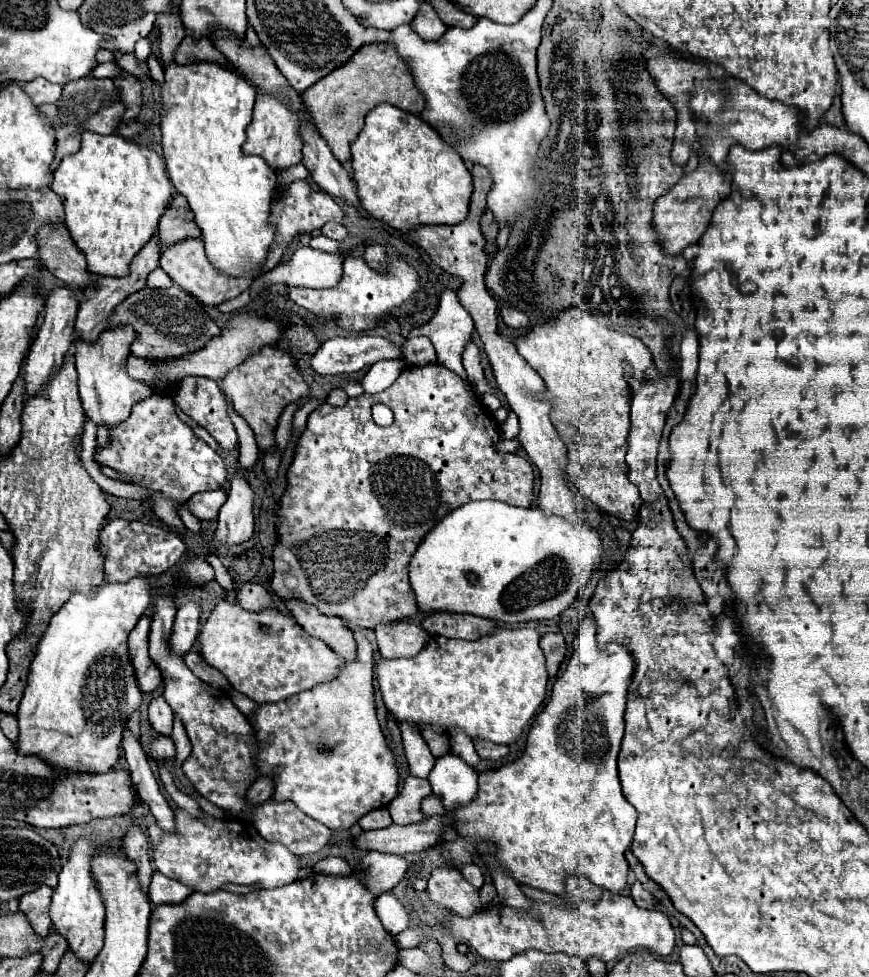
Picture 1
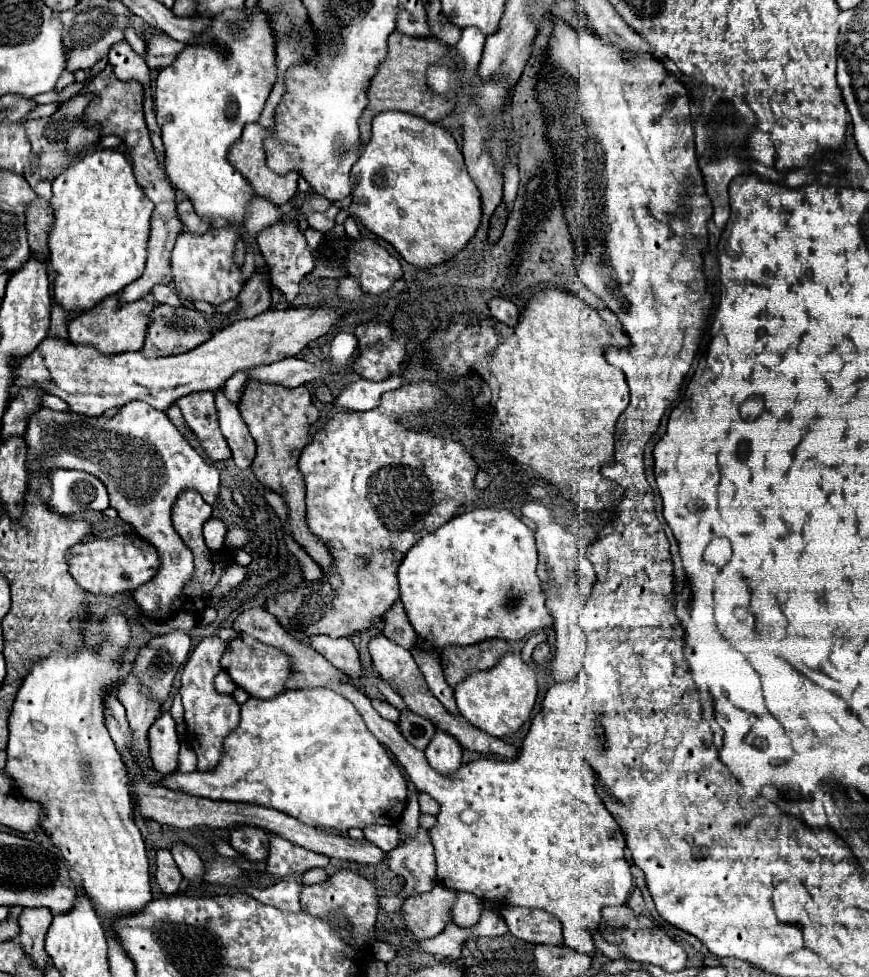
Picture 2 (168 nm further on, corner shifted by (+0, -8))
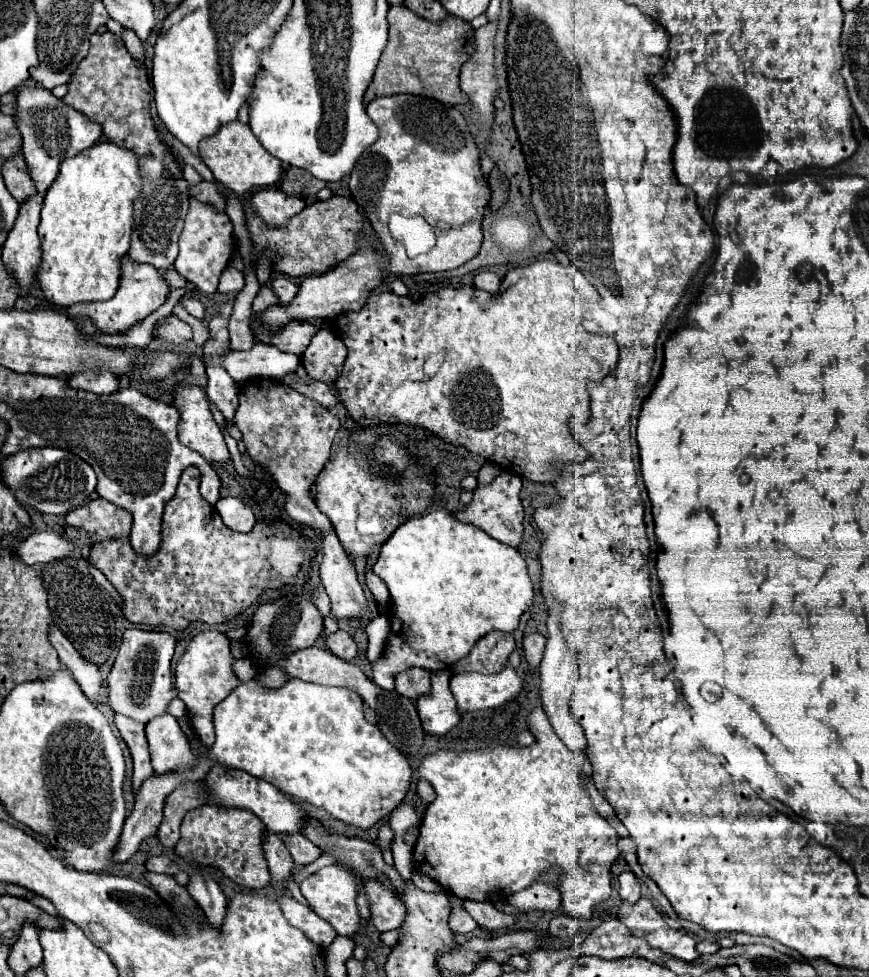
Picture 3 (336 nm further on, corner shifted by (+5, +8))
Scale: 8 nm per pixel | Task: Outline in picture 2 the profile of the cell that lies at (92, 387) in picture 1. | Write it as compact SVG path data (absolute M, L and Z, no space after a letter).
M121 294L109 296L97 308L75 316L69 322L69 340L73 344L91 344L101 354L119 354L119 352L127 352L127 350L141 350L145 344L145 334L147 334L147 328L151 322L151 312L155 308L155 300L151 296L147 296L137 302L117 304L117 296L121 296Z

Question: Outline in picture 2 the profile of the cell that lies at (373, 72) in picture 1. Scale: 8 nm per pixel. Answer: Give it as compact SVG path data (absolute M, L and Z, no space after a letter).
M393 32L389 36L389 56L379 66L377 76L371 80L369 86L369 106L363 110L359 118L361 128L361 144L369 142L371 136L371 120L375 114L385 110L401 110L415 116L421 116L429 122L439 122L449 114L449 108L453 108L453 100L445 100L443 96L437 96L427 84L425 84L425 72L429 64L437 64L441 56L445 56L445 44L441 44L437 38L429 36L429 40L413 40L411 36L401 36L401 32Z

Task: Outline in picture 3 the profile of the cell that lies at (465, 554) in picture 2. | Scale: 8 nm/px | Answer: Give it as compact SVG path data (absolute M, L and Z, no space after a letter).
M442 508L420 518L410 518L406 524L402 524L396 534L392 534L392 538L382 546L378 562L372 570L386 582L392 596L388 610L392 632L384 648L388 656L382 654L372 668L372 682L388 692L392 692L394 686L392 676L396 676L404 664L416 664L432 672L444 670L452 666L450 662L466 656L474 642L484 634L492 630L516 630L520 616L532 606L534 600L534 586L528 564L518 548L488 536L474 524L460 522L454 512L446 512Z

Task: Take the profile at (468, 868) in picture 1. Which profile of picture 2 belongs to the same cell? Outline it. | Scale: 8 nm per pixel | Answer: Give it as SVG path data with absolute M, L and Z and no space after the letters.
M457 892L457 900L453 902L451 908L453 922L461 928L473 928L481 916L481 910L483 910L481 900L477 900L467 892Z

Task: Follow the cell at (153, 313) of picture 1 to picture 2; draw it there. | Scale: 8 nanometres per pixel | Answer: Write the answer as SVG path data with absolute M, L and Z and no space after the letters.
M157 304L157 308L153 310L153 316L151 316L149 332L147 332L141 354L145 358L155 358L155 356L163 356L163 354L183 354L183 352L189 352L195 346L207 342L209 338L211 338L211 328L209 328L207 320L203 318L203 314L197 312L195 308L185 308L185 306L173 308L173 306Z

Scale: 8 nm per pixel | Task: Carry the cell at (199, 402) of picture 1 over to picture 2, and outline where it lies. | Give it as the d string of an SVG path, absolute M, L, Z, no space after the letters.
M213 392L187 394L187 396L179 398L177 404L183 412L185 424L197 436L205 456L211 460L229 460L231 450L219 430Z

